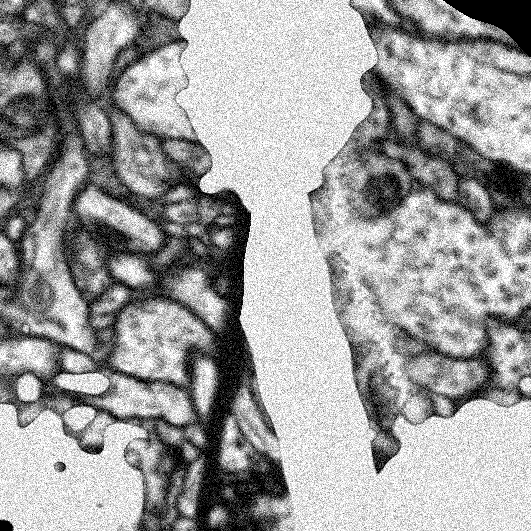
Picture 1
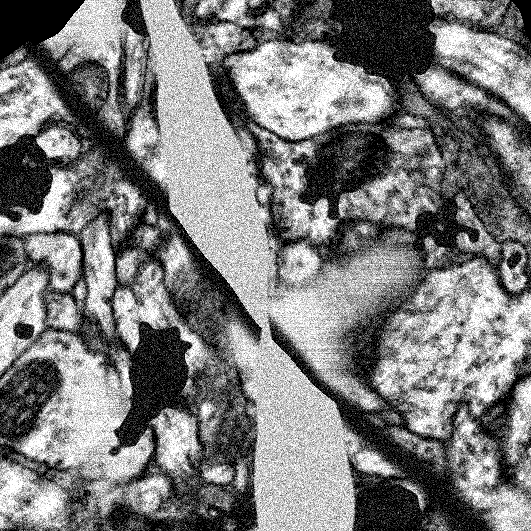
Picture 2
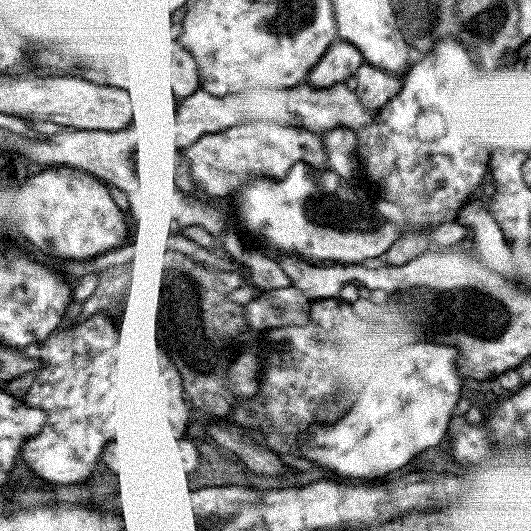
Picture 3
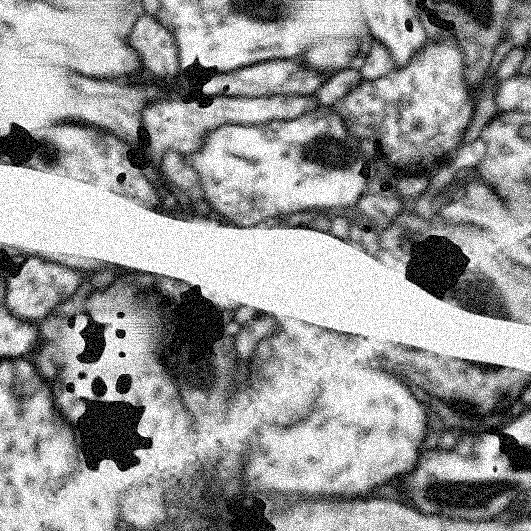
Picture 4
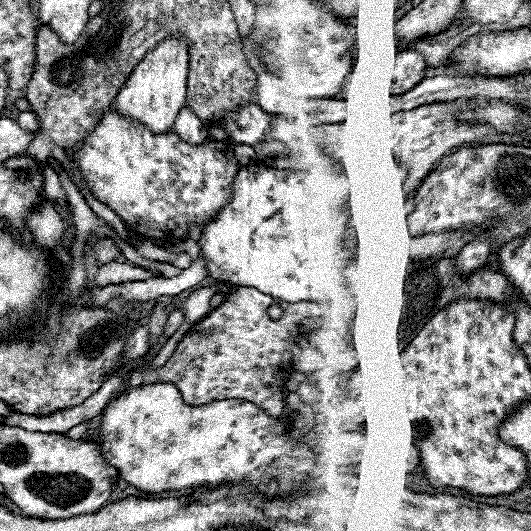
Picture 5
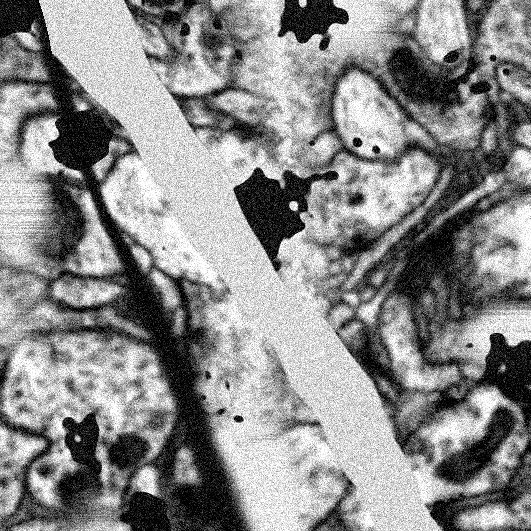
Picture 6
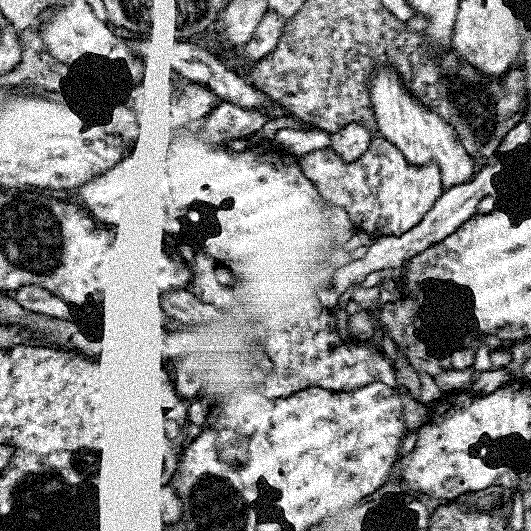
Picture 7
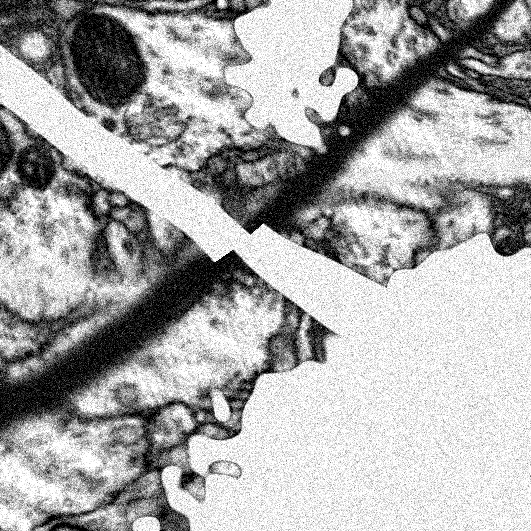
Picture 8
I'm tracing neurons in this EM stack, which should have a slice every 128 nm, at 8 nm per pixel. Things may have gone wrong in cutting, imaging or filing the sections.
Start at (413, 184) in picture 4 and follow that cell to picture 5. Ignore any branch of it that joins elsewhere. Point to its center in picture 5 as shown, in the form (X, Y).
(106, 251)

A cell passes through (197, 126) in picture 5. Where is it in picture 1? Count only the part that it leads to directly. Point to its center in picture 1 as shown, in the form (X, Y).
(35, 357)

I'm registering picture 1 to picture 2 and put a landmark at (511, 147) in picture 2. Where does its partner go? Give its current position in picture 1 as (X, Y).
(440, 80)

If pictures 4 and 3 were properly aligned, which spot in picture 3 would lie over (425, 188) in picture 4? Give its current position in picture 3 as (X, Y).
(433, 243)

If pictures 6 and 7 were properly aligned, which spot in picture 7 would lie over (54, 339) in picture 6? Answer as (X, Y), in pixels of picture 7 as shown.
(26, 347)

